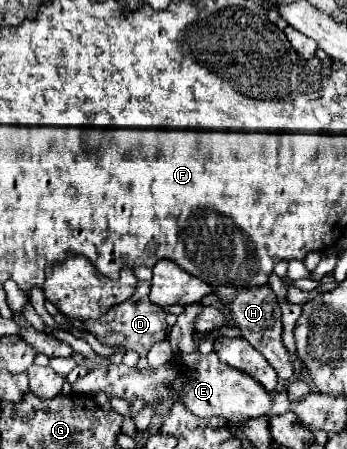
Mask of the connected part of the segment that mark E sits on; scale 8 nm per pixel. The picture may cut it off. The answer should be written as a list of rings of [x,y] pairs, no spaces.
[[[210,352],[208,356],[202,356],[200,362],[190,368],[178,370],[178,364],[164,364],[160,368],[128,368],[126,364],[110,364],[108,370],[96,368],[90,370],[84,378],[76,380],[72,384],[74,394],[98,394],[106,392],[108,396],[122,396],[128,402],[132,402],[134,396],[144,398],[144,402],[152,402],[156,398],[168,398],[182,394],[182,402],[194,416],[222,416],[230,424],[236,424],[238,420],[248,418],[260,418],[266,416],[274,404],[272,392],[266,388],[260,388],[252,376],[246,372],[236,372],[236,368],[228,368],[228,364],[220,362],[216,352]]]

